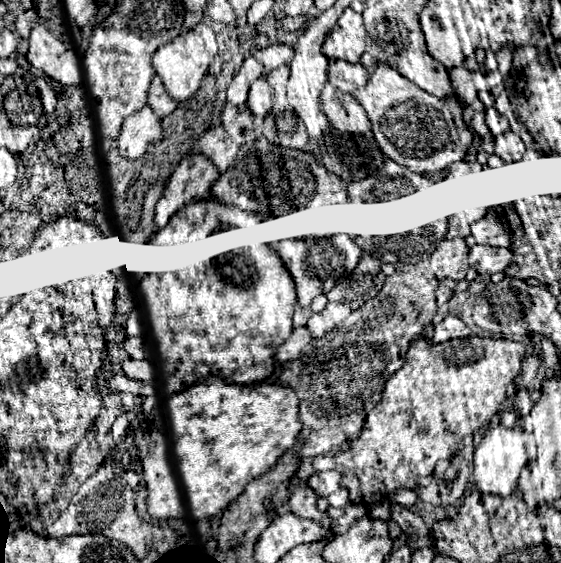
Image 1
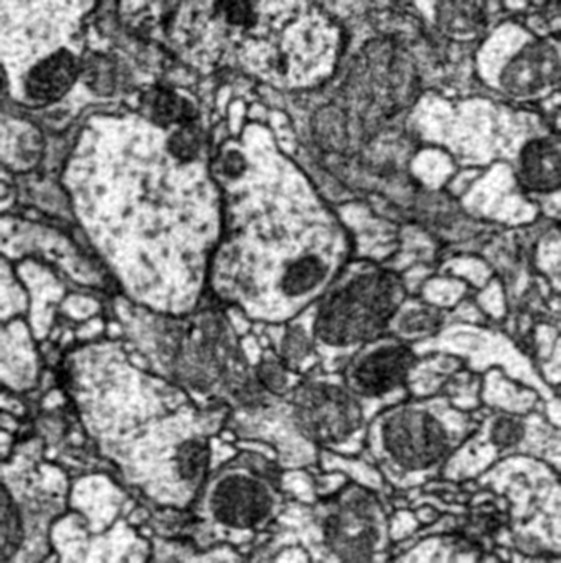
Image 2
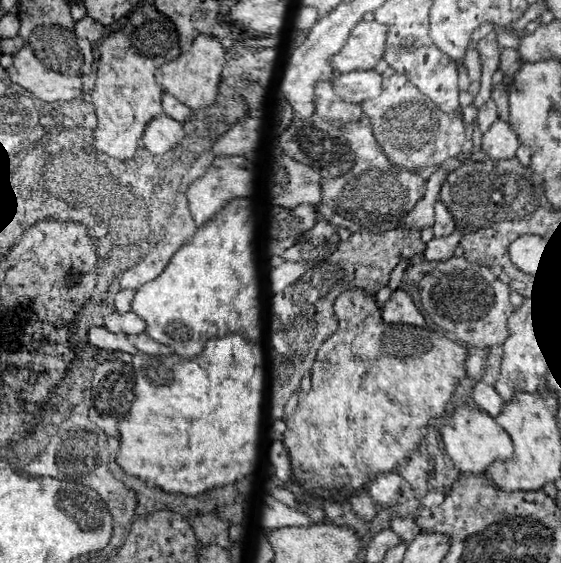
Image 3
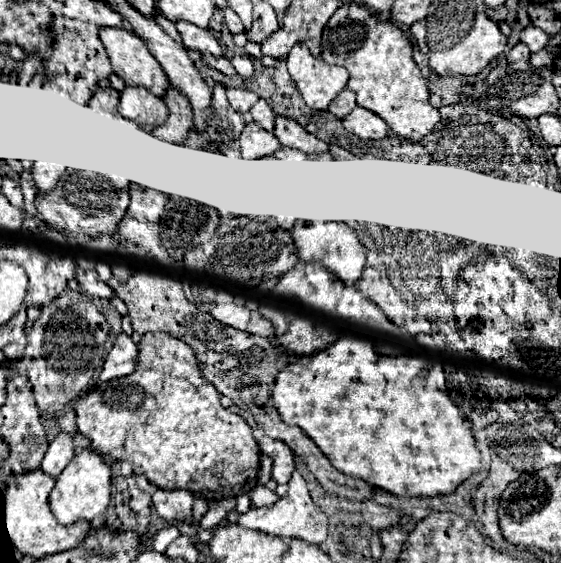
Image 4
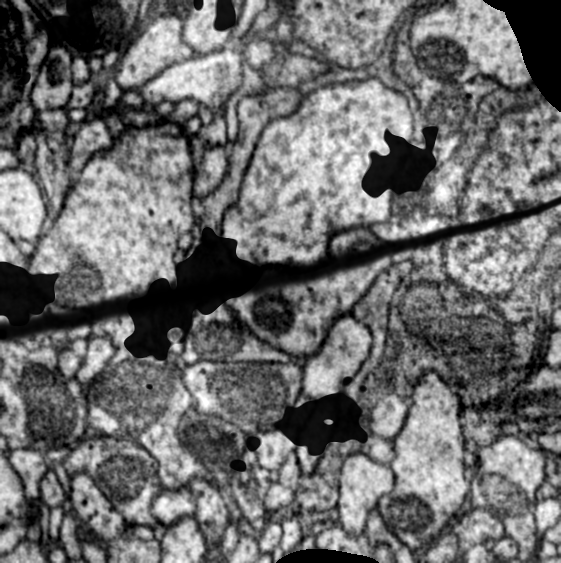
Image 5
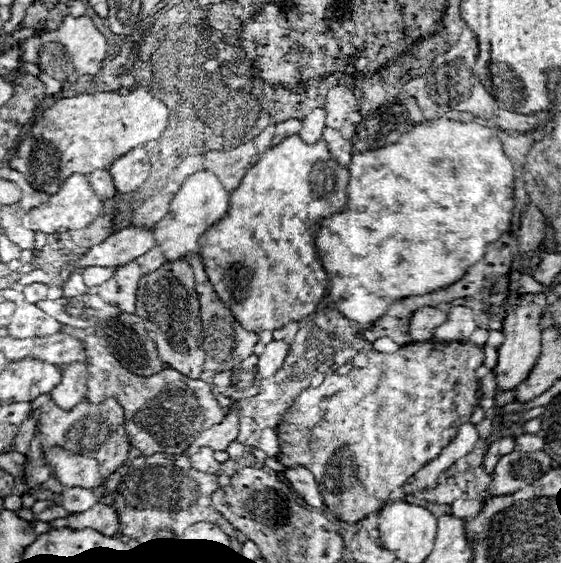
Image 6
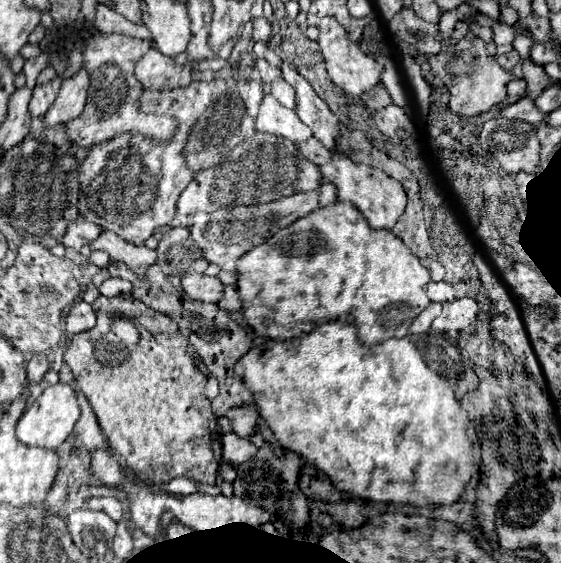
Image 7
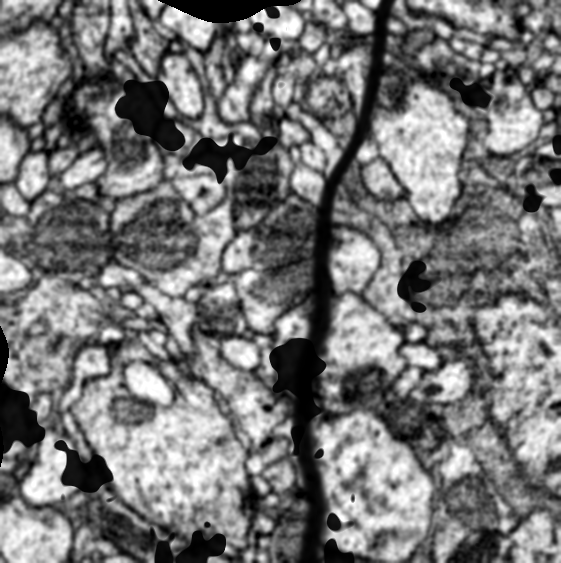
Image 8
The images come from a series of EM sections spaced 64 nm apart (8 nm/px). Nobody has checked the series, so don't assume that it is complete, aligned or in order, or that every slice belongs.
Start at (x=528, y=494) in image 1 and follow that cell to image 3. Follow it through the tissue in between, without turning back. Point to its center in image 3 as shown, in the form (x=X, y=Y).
(x=531, y=422)

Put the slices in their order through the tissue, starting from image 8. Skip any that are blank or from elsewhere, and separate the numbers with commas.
8, 7, 6, 5, 4, 3, 2, 1

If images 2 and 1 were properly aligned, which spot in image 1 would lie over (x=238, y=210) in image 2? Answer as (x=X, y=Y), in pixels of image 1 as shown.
(x=190, y=370)

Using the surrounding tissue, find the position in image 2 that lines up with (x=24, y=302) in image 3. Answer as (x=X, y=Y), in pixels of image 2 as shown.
(x=258, y=19)

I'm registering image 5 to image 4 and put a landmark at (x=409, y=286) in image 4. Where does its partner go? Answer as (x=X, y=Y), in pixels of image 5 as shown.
(x=404, y=300)

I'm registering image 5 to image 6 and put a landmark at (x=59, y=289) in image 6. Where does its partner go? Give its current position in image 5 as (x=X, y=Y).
(x=274, y=511)

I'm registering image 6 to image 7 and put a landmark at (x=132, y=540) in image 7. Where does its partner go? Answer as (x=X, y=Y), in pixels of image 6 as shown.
(x=529, y=433)

